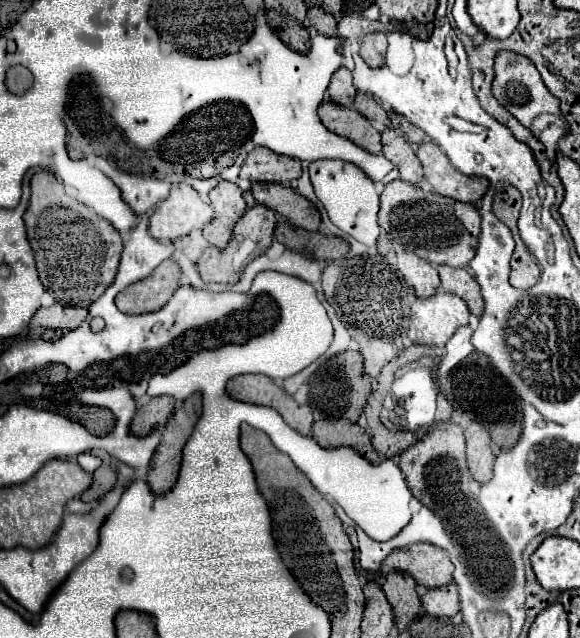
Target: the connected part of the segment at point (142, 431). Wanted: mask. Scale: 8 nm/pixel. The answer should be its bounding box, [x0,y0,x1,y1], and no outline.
[131,396,175,436]

